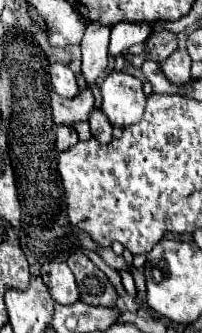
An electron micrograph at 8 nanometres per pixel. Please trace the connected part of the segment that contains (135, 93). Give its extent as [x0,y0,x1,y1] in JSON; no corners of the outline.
[101,71,145,127]

